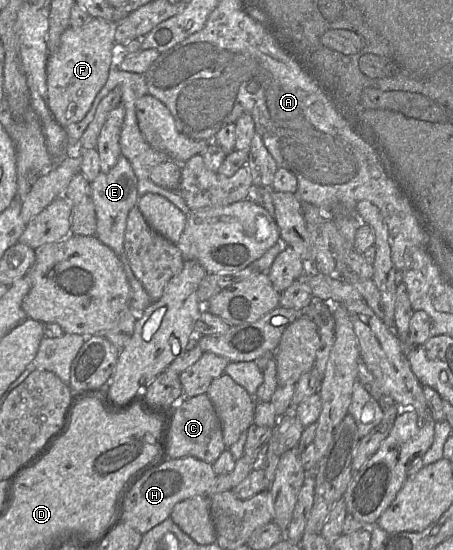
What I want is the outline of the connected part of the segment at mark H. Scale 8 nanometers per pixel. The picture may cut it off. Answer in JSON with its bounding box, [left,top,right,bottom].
[122,456,215,534]

